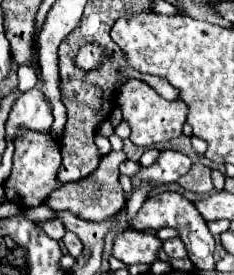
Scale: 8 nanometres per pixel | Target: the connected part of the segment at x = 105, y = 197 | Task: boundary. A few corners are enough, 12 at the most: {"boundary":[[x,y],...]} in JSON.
{"boundary":[[109,152],[79,182],[47,196],[51,210],[69,210],[95,222],[125,206],[119,164]]}

